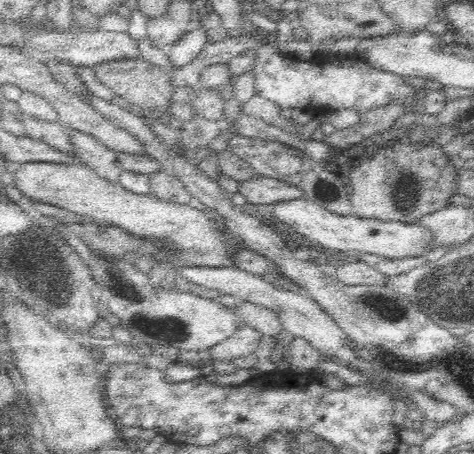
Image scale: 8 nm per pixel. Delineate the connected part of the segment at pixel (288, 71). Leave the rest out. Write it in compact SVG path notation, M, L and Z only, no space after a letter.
M272 44L259 46L255 51L254 92L264 101L272 101L279 109L302 109L313 118L329 112L352 110L359 117L370 111L386 111L390 105L399 103L406 115L438 117L444 113L448 101L442 90L417 89L409 85L404 77L382 70L375 70L360 59L346 59L344 63L312 65L308 61L284 59L274 50Z

